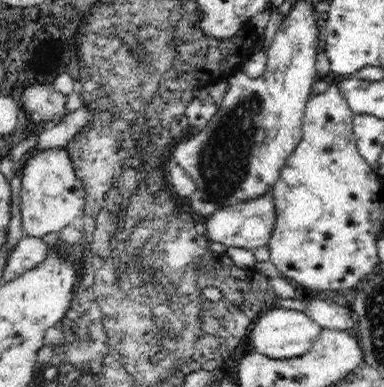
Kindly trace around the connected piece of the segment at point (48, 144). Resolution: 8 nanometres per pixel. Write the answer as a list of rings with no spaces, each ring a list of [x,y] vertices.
[[[82,106],[82,108],[77,111],[70,113],[61,124],[47,126],[45,129],[42,128],[37,146],[29,150],[26,155],[22,157],[21,164],[23,160],[36,149],[40,151],[46,150],[46,148],[66,147],[70,138],[76,136],[75,134],[78,130],[91,119],[92,115],[93,112],[91,112],[89,108]]]

